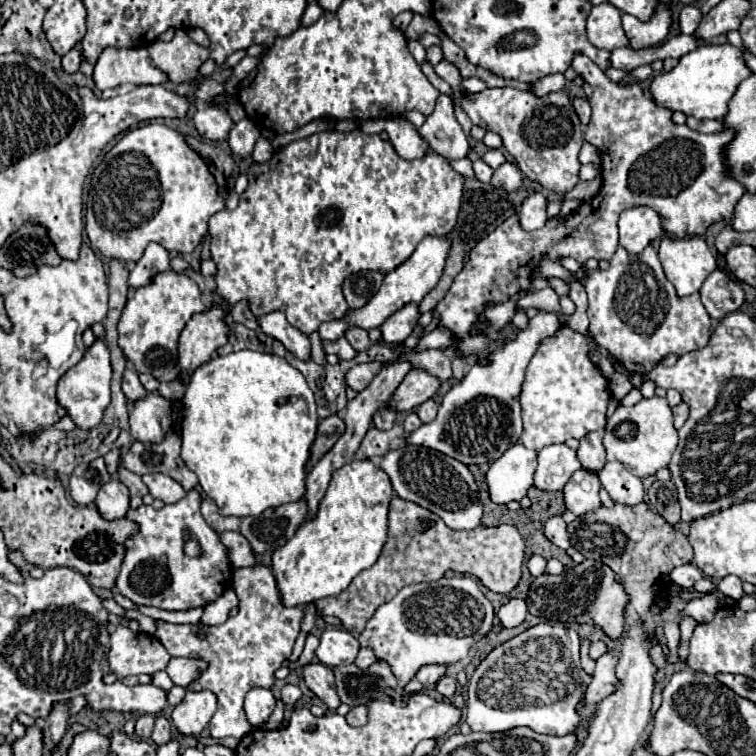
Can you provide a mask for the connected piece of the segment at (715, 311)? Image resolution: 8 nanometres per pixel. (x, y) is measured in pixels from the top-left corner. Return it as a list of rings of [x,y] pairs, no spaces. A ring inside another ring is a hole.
[[[715,269],[715,273],[707,277],[703,287],[699,289],[699,295],[701,295],[701,303],[705,305],[707,313],[713,319],[723,319],[727,313],[737,311],[745,301],[739,283],[721,269]]]

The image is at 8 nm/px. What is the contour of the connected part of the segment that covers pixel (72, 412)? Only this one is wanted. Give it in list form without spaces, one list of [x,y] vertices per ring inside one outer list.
[[[95,339],[95,343],[85,349],[81,361],[59,379],[57,401],[79,429],[93,429],[101,423],[103,413],[111,401],[111,387],[109,385],[111,385],[109,349],[103,339]]]

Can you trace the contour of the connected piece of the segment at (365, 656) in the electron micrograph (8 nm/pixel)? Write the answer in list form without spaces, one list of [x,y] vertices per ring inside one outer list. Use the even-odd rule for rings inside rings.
[[[361,647],[361,649],[359,649],[359,655],[357,655],[357,659],[355,659],[355,665],[367,667],[367,665],[371,665],[375,659],[377,659],[377,657],[375,657],[375,653],[373,653],[369,647]]]

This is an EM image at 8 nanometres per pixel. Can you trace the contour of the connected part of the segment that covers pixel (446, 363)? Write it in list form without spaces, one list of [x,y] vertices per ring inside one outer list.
[[[429,349],[421,353],[403,353],[399,359],[389,361],[389,363],[397,363],[397,361],[409,361],[413,369],[423,369],[429,375],[441,379],[443,383],[451,379],[451,361],[441,349]]]

